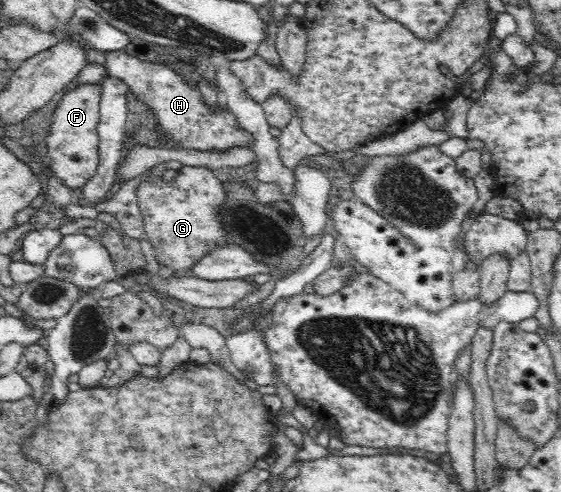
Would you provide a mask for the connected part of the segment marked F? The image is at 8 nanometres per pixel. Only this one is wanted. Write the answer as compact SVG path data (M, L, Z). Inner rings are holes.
M88 83L77 85L67 93L66 98L62 98L62 102L54 110L50 131L46 136L46 146L48 148L48 156L52 160L52 167L50 169L63 180L66 186L74 190L82 190L93 179L99 167L99 144L101 140L99 140L97 128L101 123L100 104L102 104L104 93L100 84Z

